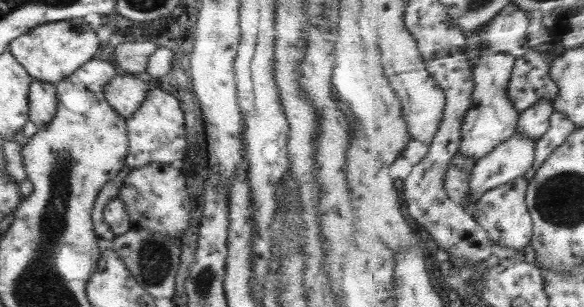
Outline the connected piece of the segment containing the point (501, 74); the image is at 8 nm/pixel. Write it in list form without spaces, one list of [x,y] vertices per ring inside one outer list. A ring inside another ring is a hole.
[[[481,49],[481,59],[475,69],[477,80],[475,91],[475,104],[465,118],[464,135],[459,154],[470,156],[481,161],[489,156],[497,147],[511,140],[519,131],[521,112],[515,108],[509,98],[511,80],[519,58],[515,55],[503,55],[489,49]]]

